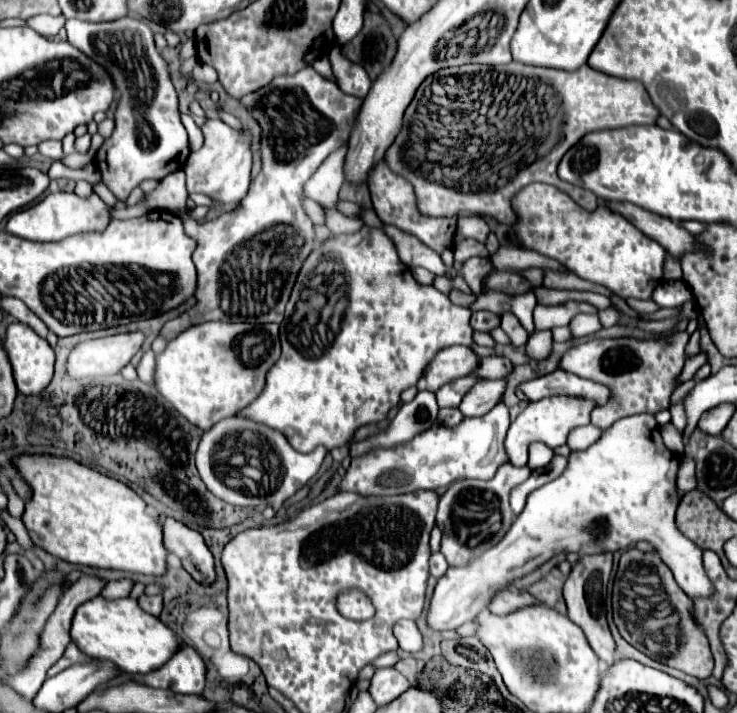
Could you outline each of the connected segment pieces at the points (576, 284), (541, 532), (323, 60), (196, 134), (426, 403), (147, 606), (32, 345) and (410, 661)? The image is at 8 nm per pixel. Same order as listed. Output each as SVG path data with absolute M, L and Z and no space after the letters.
M545 270L545 282L543 282L543 286L555 288L555 290L589 290L589 292L603 294L607 298L613 296L613 292L609 288L597 286L593 282L587 282L587 280L581 280L573 272L551 272L551 270Z
M637 414L617 420L587 450L571 452L567 468L559 478L529 494L525 510L497 546L467 566L449 568L437 580L427 610L427 626L433 630L455 630L471 622L477 612L487 608L497 590L535 570L555 554L615 552L641 540L653 546L687 596L711 596L713 584L701 564L703 550L685 538L675 524L675 512L681 502L677 492L679 466L681 460L661 440L655 416Z
M327 56L317 58L317 60L315 60L315 62L313 63L313 68L322 76L334 82L336 81L332 72L331 64Z
M181 114L181 120L183 124L185 124L185 128L188 132L191 150L199 150L204 142L201 129L198 128L193 119L187 118L187 114Z
M429 390L419 392L411 402L401 404L401 408L399 408L397 416L393 418L393 422L389 424L387 432L383 432L379 436L371 436L359 444L353 444L351 456L361 456L361 454L369 452L371 448L391 448L391 446L411 440L413 436L417 436L423 430L437 424L437 412L439 412L439 406L437 406L435 394Z
M143 594L143 596L137 598L137 602L139 602L139 606L145 612L149 612L153 616L159 616L161 614L161 608L163 608L163 598L161 596L147 596L147 594Z
M15 322L7 328L5 348L21 394L39 394L49 386L55 352L45 338L37 336L29 326Z
M403 658L403 660L399 660L397 664L395 664L395 668L405 676L405 678L409 678L411 680L411 686L415 686L415 678L417 678L417 674L423 670L421 666L419 666L419 660L415 660L415 658Z

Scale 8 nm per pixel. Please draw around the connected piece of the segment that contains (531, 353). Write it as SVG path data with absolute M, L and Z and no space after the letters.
M535 330L529 334L529 340L527 340L527 346L525 346L525 354L535 360L535 362L541 362L541 360L547 360L549 354L551 354L551 348L553 348L553 336L551 336L551 330Z

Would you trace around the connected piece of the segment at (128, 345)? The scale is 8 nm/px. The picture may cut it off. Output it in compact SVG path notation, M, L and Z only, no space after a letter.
M143 332L115 334L107 338L87 340L73 348L67 360L67 372L75 380L117 374L139 352L145 342Z

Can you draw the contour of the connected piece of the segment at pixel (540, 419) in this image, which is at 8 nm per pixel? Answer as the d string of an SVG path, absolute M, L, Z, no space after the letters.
M549 396L539 402L531 402L511 424L507 438L505 438L505 448L509 454L511 464L515 466L525 466L529 458L529 444L533 442L543 442L549 448L557 448L567 442L567 434L577 428L589 424L589 414L595 408L593 400L581 398L581 396Z

